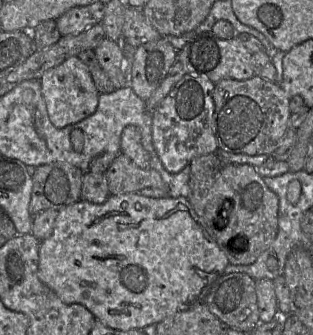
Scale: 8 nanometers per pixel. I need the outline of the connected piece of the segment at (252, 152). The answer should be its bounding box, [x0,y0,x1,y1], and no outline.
[213,75,290,156]

